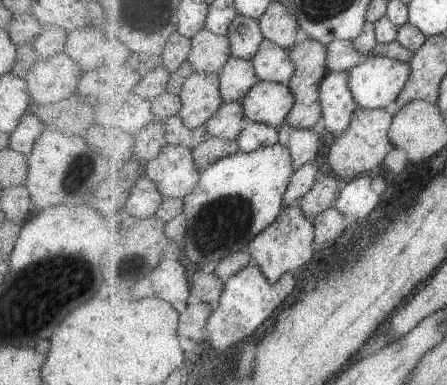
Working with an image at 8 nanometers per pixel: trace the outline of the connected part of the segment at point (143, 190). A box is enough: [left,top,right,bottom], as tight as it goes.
[123,175,164,219]

